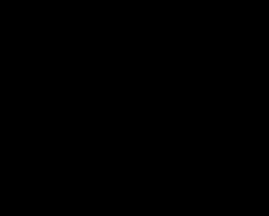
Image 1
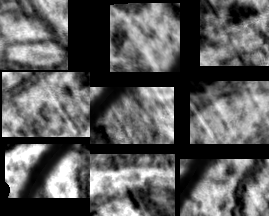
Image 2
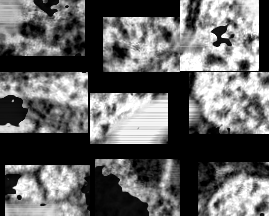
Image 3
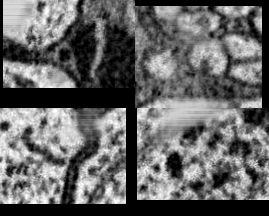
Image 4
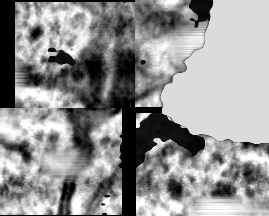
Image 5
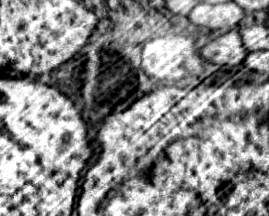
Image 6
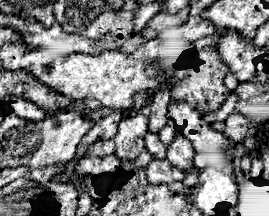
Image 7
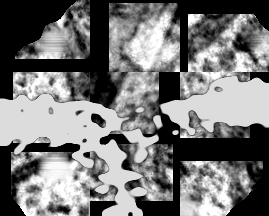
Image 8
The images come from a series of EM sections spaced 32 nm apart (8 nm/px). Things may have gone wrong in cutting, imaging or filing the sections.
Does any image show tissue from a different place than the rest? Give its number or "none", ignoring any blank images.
7

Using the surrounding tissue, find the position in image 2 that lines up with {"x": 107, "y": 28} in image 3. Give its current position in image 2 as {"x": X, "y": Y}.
{"x": 83, "y": 113}

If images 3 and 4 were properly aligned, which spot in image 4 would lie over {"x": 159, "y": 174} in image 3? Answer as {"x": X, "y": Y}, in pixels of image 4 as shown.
{"x": 108, "y": 39}

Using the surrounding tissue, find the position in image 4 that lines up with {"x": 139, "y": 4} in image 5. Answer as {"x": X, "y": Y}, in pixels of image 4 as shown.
{"x": 142, "y": 10}

